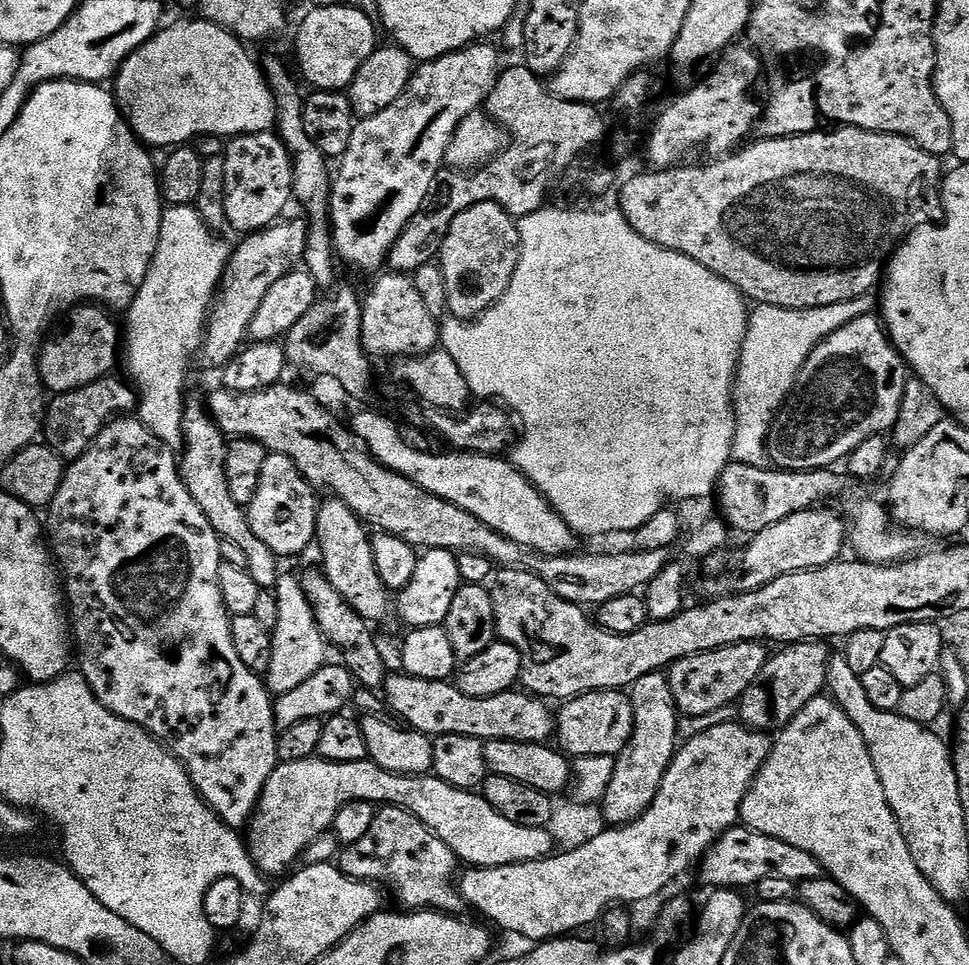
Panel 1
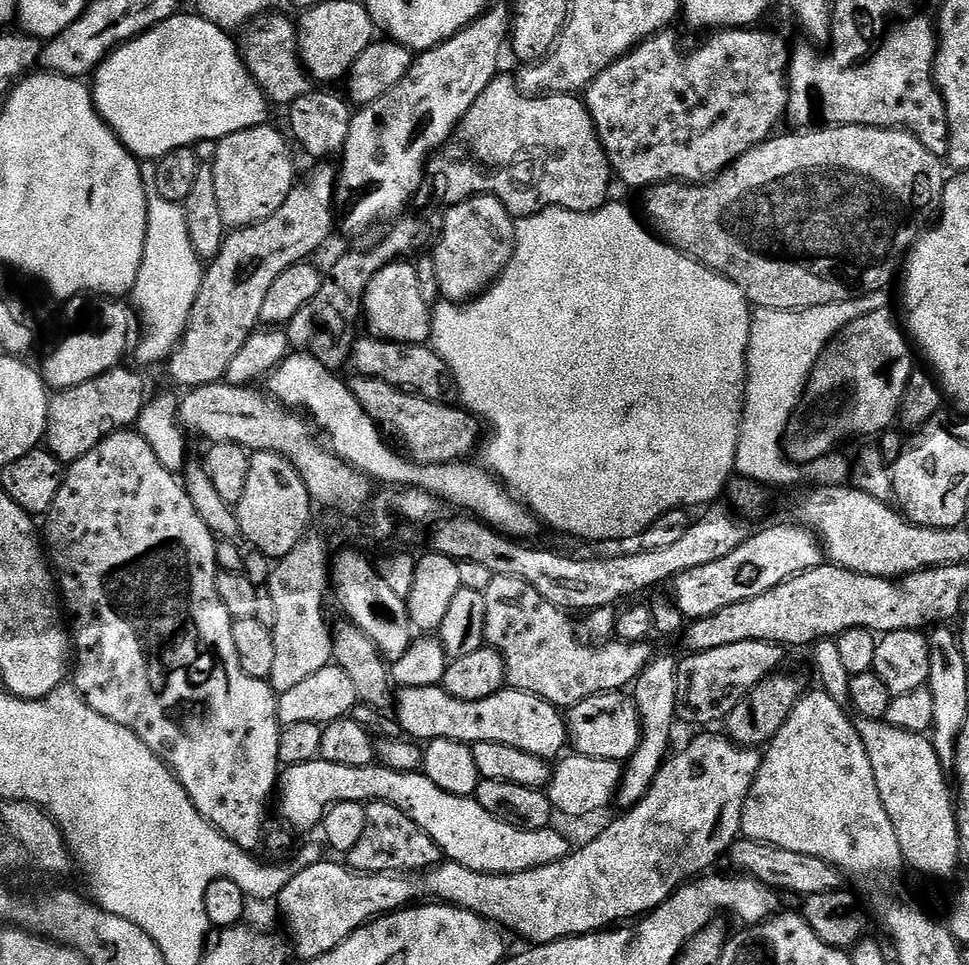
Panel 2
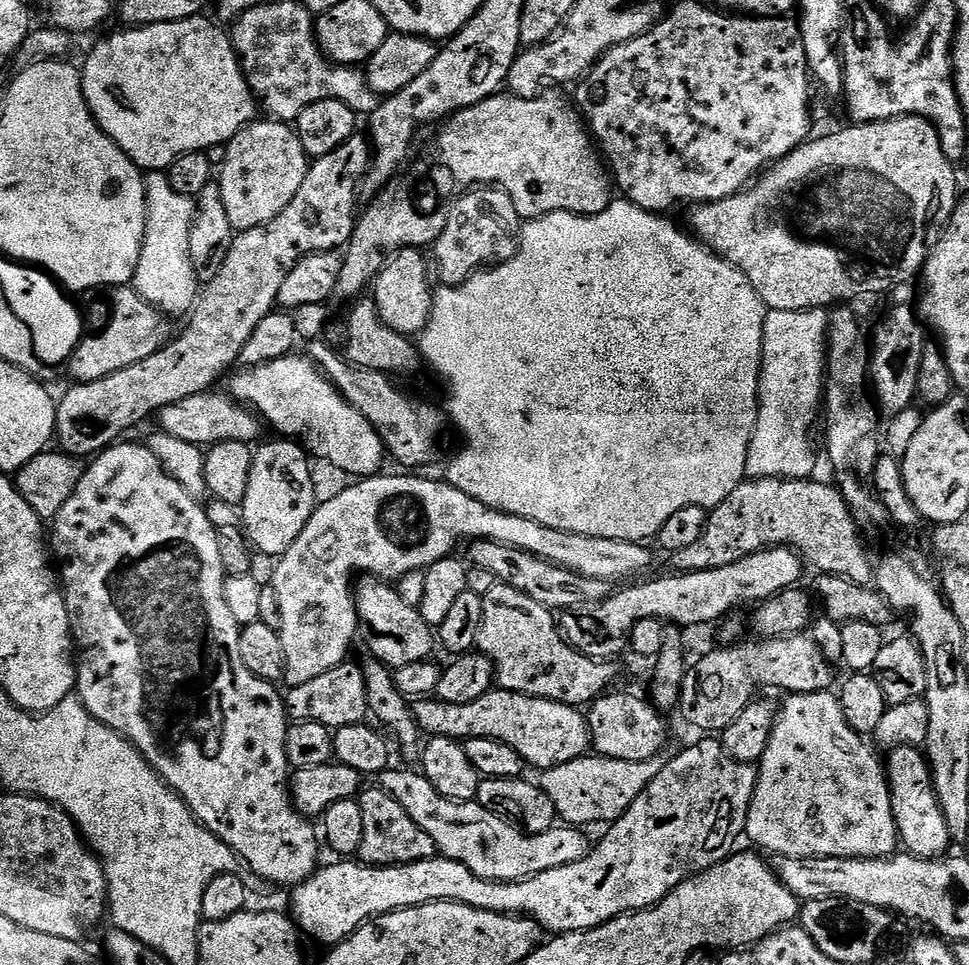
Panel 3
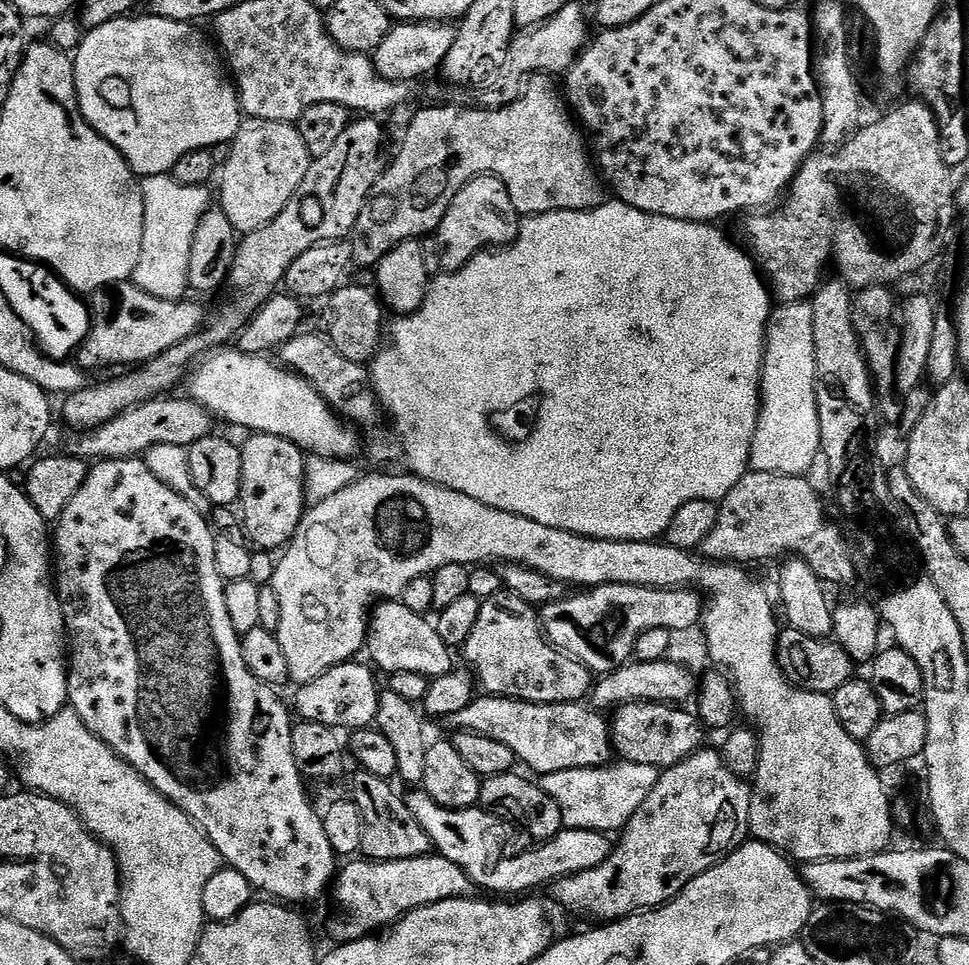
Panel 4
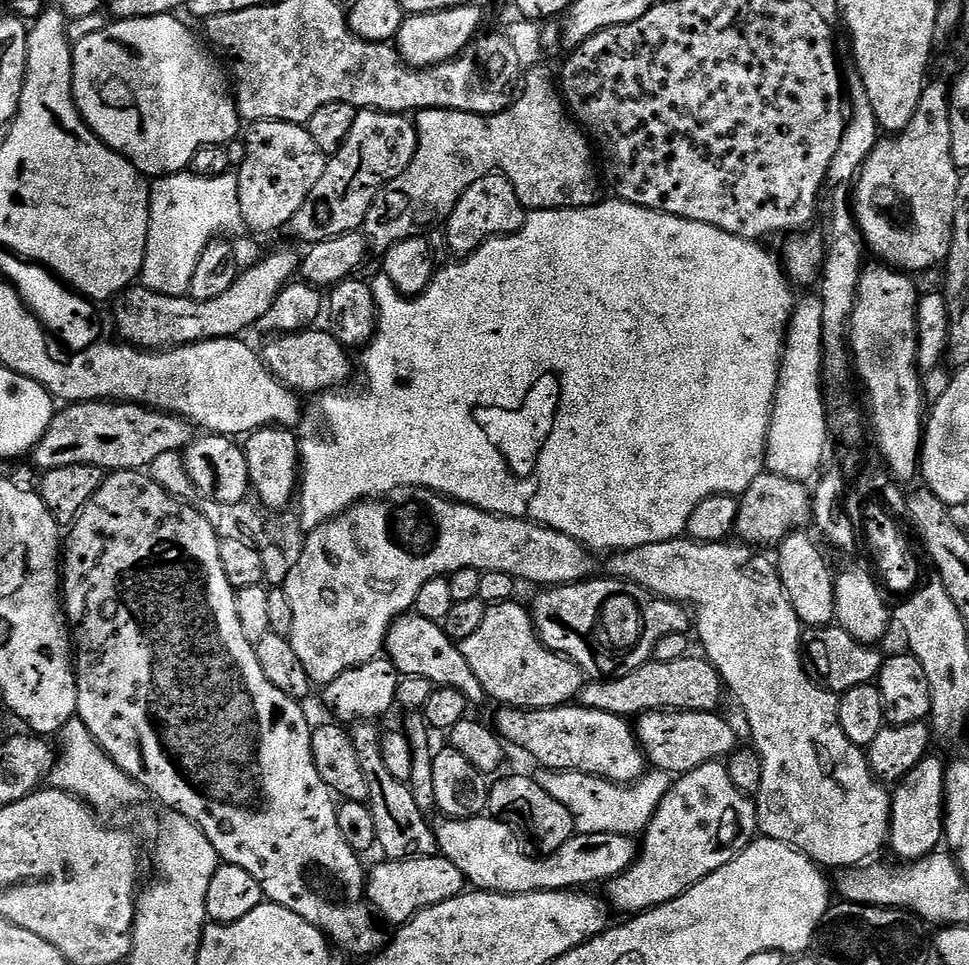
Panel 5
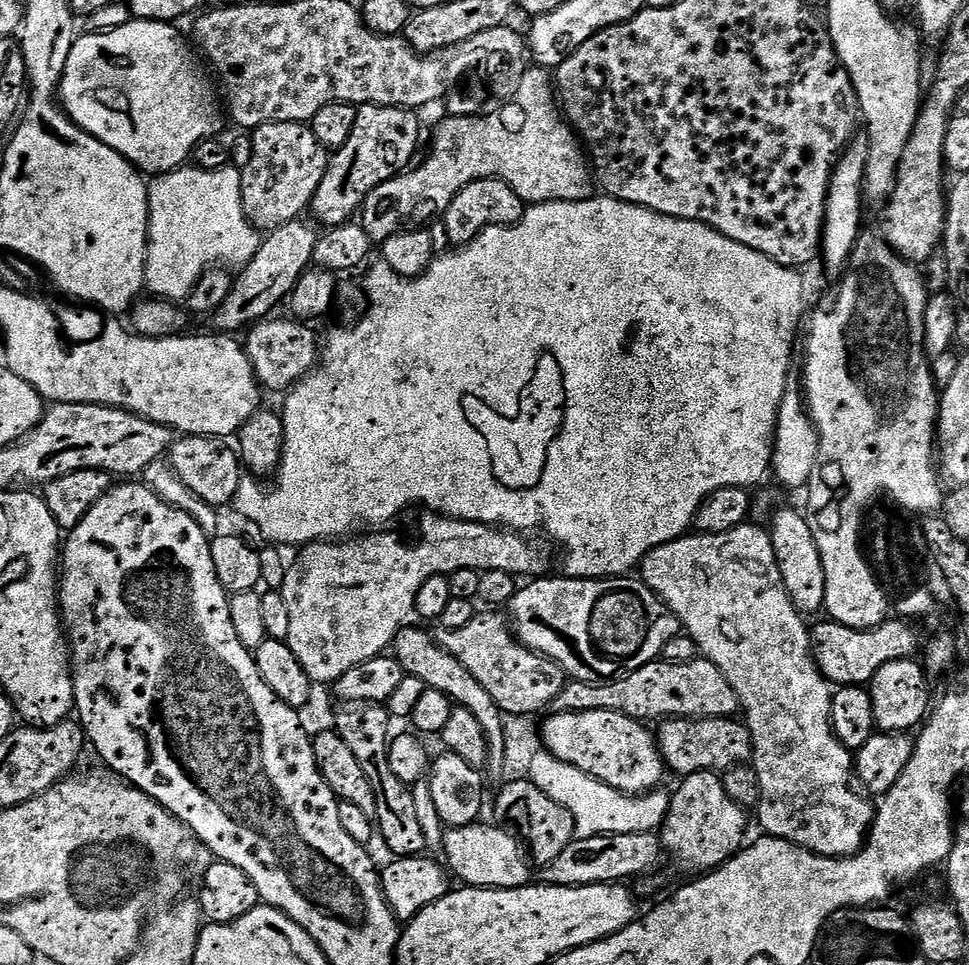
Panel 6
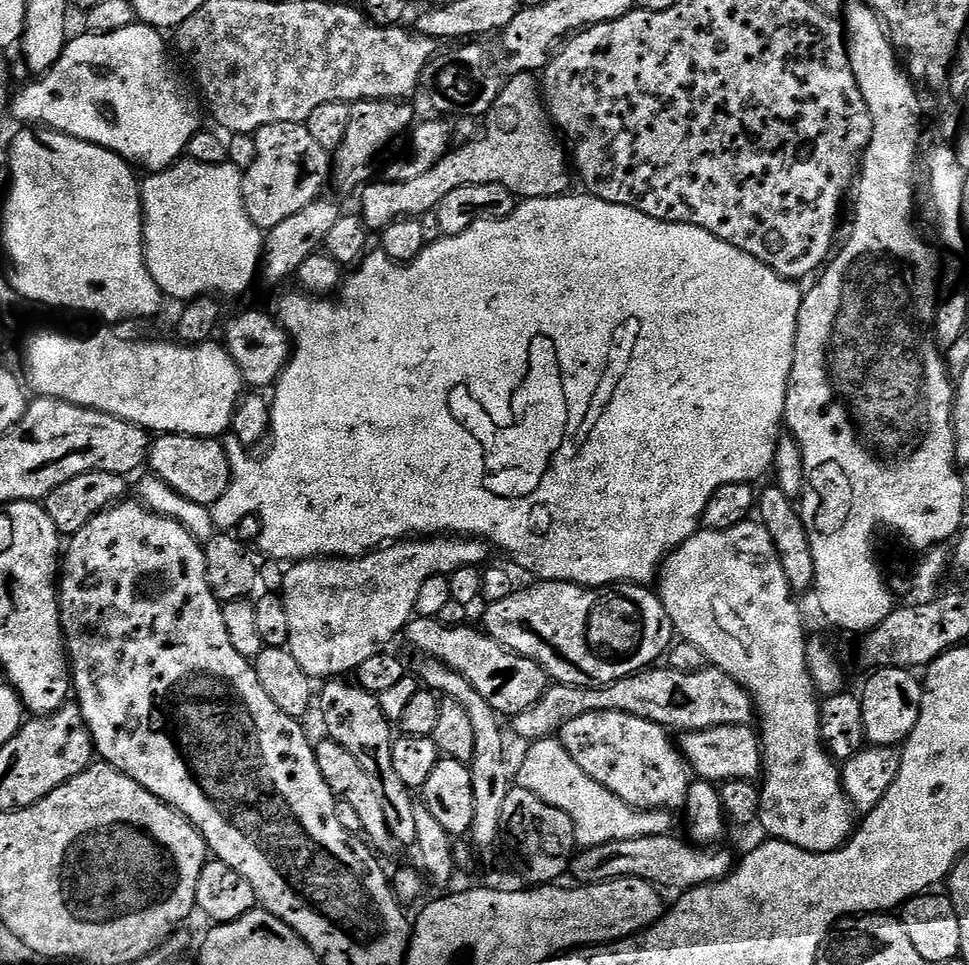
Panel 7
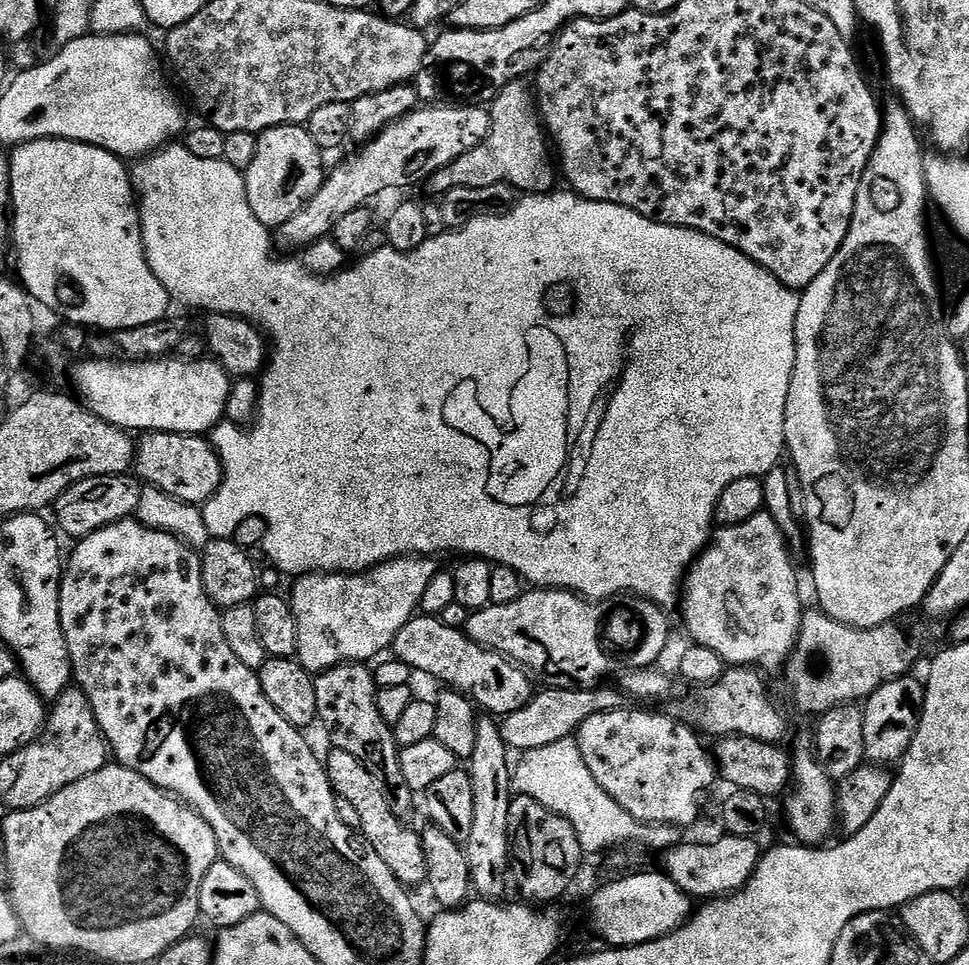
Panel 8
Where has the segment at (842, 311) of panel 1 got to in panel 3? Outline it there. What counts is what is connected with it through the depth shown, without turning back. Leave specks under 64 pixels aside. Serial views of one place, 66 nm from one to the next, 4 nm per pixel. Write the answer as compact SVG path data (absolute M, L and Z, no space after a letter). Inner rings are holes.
M822 308L806 310L771 310L764 317L762 358L760 359L760 409L756 429L748 447L746 473L749 477L807 480L816 468L816 452L812 449L812 423L817 423L822 408L826 379L826 341L829 313Z

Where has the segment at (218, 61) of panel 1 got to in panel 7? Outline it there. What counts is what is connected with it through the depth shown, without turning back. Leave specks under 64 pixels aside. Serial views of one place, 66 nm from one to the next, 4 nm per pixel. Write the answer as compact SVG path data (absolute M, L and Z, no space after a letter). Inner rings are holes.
M135 22L113 32L87 35L73 35L62 50L62 58L54 62L50 71L13 95L11 119L21 120L24 126L43 126L97 144L118 154L137 169L148 168L149 173L168 169L187 153L190 138L201 131L202 124L201 105L196 105L191 94L180 89L179 78L172 76L172 68L168 65L170 44L164 41L165 33L159 28Z

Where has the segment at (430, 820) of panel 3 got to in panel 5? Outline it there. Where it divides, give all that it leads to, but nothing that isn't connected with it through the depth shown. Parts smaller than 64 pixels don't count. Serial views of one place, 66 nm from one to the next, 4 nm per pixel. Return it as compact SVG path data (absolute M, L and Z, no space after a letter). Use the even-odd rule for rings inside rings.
M487 814L472 816L468 820L444 818L441 821L434 828L439 855L452 862L473 889L485 892L506 892L517 896L527 892L580 890L588 886L584 884L596 884L599 880L607 882L621 876L638 855L638 844L633 837L582 832L558 846L558 850L537 858L516 849L517 833L511 823Z

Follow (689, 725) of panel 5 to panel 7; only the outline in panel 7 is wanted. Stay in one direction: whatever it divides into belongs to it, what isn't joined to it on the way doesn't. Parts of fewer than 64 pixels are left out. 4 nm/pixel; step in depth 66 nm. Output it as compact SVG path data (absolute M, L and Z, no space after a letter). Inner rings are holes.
M714 726L706 730L694 730L679 737L678 747L684 753L693 773L699 779L717 786L727 780L755 781L761 775L764 766L764 749L760 743L760 734L755 727Z

